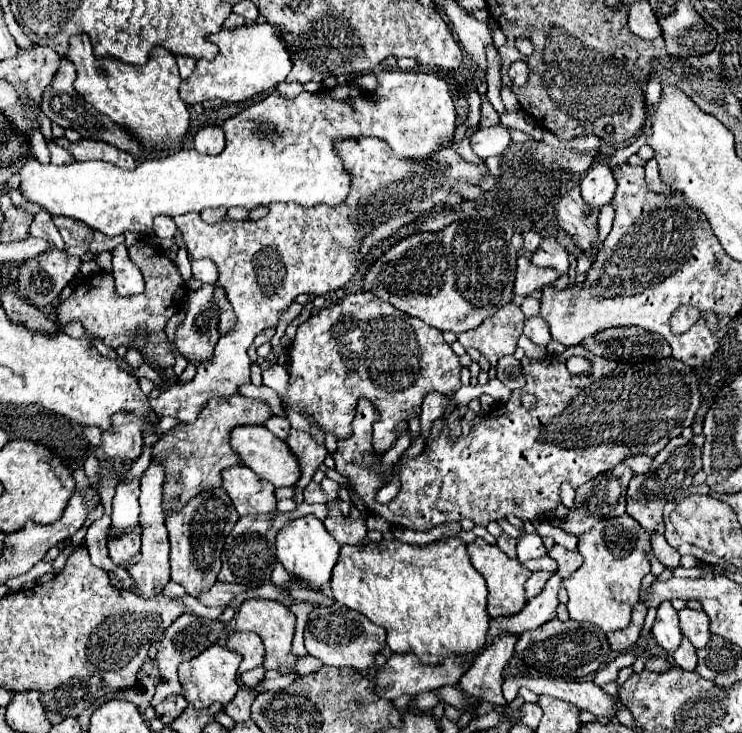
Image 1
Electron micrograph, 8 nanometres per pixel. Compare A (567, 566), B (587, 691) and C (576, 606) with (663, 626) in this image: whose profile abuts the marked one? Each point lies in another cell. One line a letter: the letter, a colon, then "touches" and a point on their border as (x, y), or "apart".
A: apart
B: apart
C: apart

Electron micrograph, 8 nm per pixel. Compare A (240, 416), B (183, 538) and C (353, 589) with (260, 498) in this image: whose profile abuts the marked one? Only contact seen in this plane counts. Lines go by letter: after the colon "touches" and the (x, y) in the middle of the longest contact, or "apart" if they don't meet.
A: touches (227, 468)
B: touches (230, 500)
C: apart

